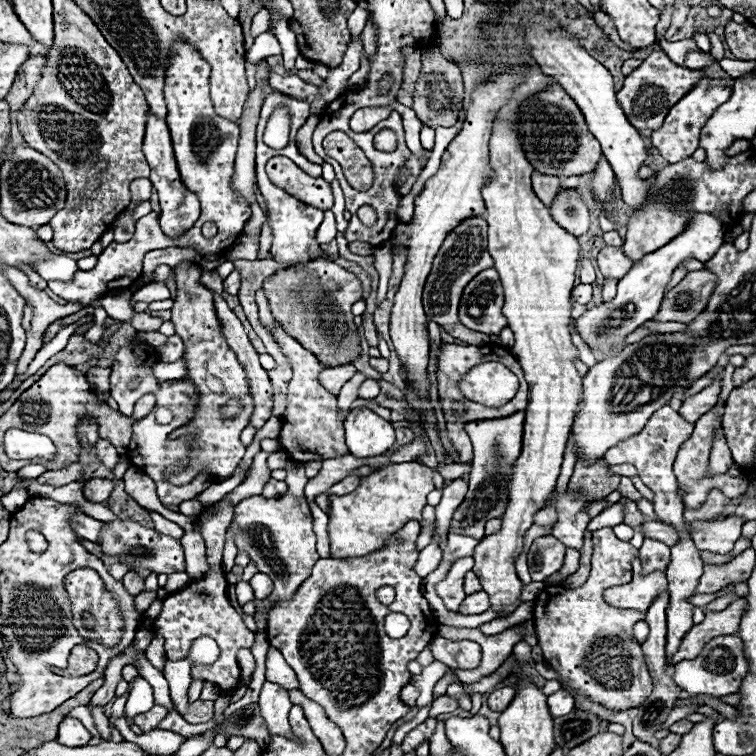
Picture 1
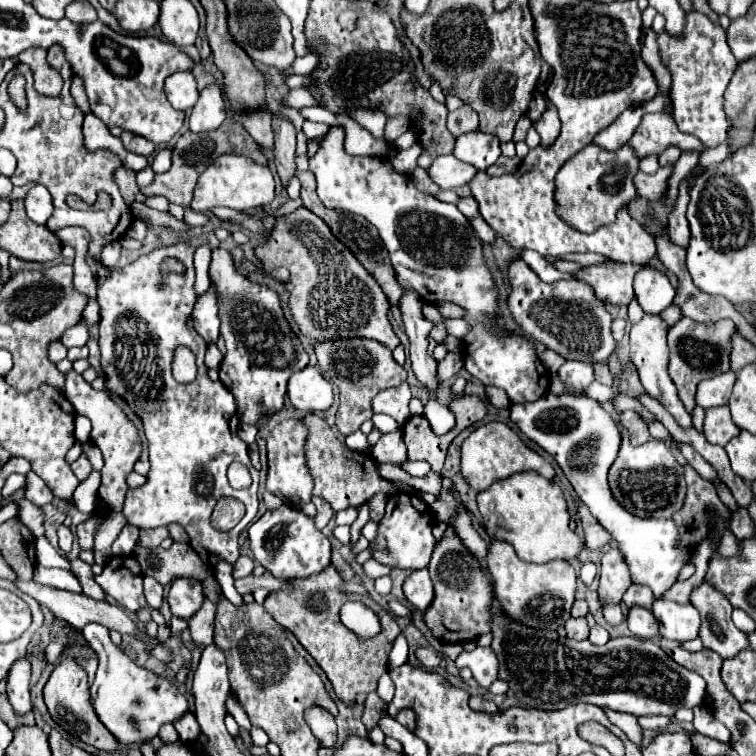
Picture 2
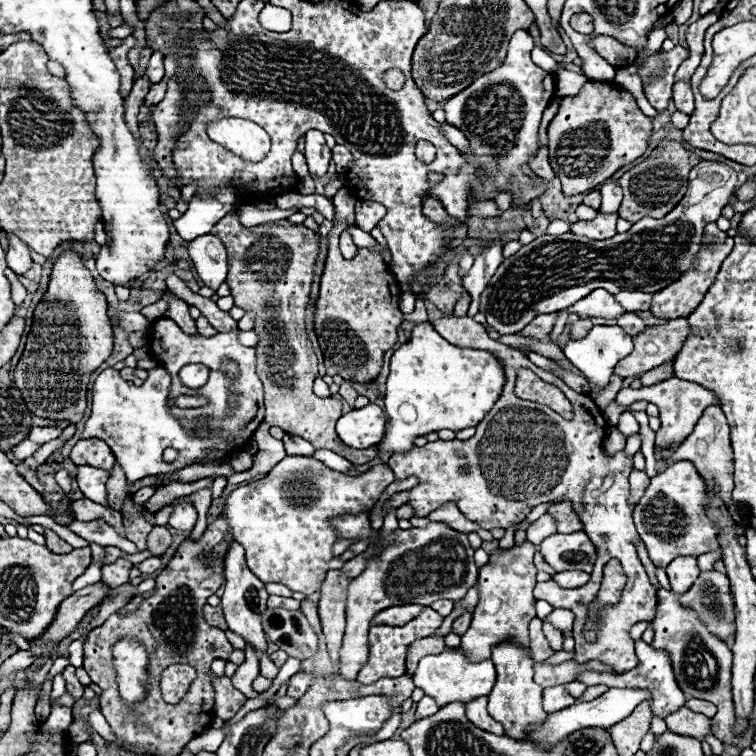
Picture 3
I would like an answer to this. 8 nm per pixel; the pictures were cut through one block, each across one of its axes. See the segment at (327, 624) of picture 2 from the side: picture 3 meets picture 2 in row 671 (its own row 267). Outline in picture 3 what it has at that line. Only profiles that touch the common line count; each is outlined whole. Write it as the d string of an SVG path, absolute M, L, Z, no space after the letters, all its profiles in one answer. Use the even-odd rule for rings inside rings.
M340 188L338 194L334 196L334 206L336 206L336 222L334 228L328 234L328 256L324 262L324 272L320 278L320 292L314 308L314 332L320 344L320 350L324 354L324 366L328 376L342 376L348 382L372 382L380 370L382 370L382 356L386 350L390 350L396 344L398 338L398 326L402 324L402 312L398 308L400 302L400 286L394 278L392 272L388 272L386 264L382 262L380 254L374 251L359 248L352 260L342 258L338 250L338 236L354 224L354 206L356 206L356 196L348 188Z

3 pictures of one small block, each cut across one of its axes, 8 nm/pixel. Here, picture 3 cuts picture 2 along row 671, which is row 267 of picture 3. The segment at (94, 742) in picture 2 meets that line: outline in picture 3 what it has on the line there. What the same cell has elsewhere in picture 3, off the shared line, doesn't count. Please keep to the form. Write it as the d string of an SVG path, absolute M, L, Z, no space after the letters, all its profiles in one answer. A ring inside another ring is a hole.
M62 252L62 256L54 262L48 292L44 294L42 302L34 312L34 324L30 328L24 354L14 370L14 384L16 388L22 390L22 398L28 412L32 416L46 418L46 420L80 422L86 410L86 392L88 392L90 376L112 354L112 346L114 346L114 334L108 318L106 296L96 288L94 278L84 268L80 254Z

